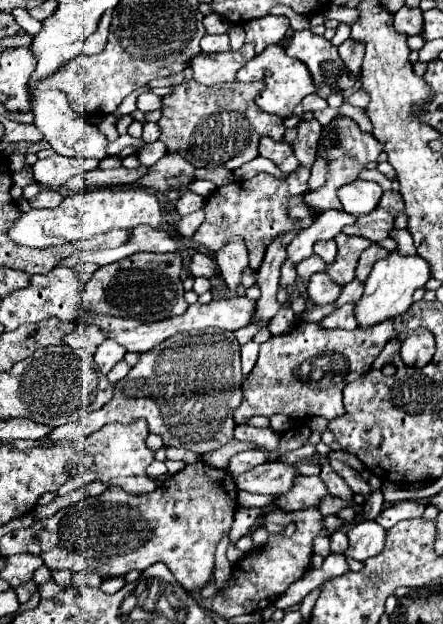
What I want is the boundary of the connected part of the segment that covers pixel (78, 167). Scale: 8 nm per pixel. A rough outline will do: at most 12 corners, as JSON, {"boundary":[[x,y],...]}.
{"boundary":[[39,159],[33,177],[59,189],[73,175],[93,171],[99,159]]}

